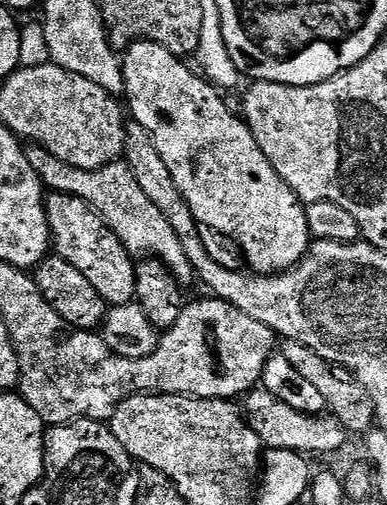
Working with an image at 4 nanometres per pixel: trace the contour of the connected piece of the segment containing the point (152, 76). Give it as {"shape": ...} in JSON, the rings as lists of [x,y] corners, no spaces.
{"shape":[[[134,41],[121,54],[121,58],[124,101],[126,97],[129,116],[133,124],[144,127],[144,131],[152,135],[152,143],[156,143],[160,159],[164,159],[168,171],[172,171],[172,179],[176,179],[176,187],[199,226],[207,230],[210,228],[222,237],[231,237],[242,248],[247,263],[251,265],[247,266],[255,274],[285,273],[293,269],[306,256],[312,244],[306,205],[298,200],[292,187],[276,175],[245,120],[222,102],[223,94],[205,77],[193,68],[190,70],[183,58],[170,53],[160,43]]]}

